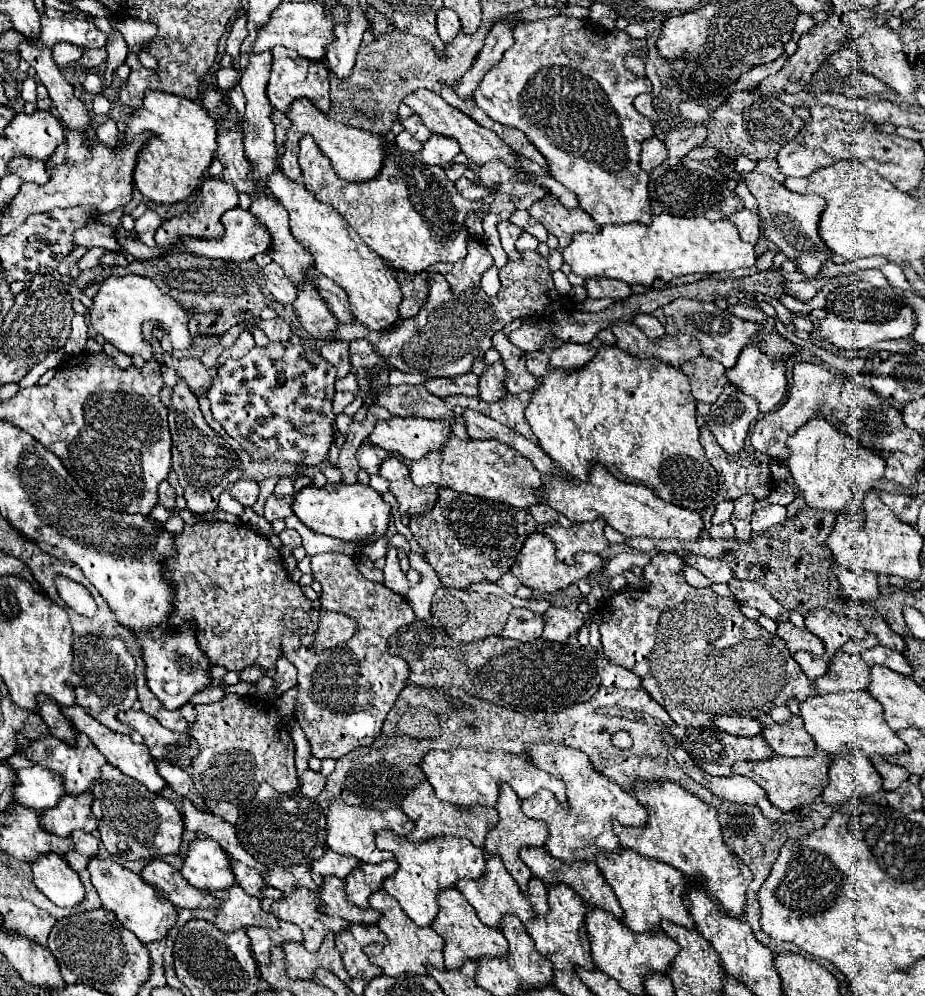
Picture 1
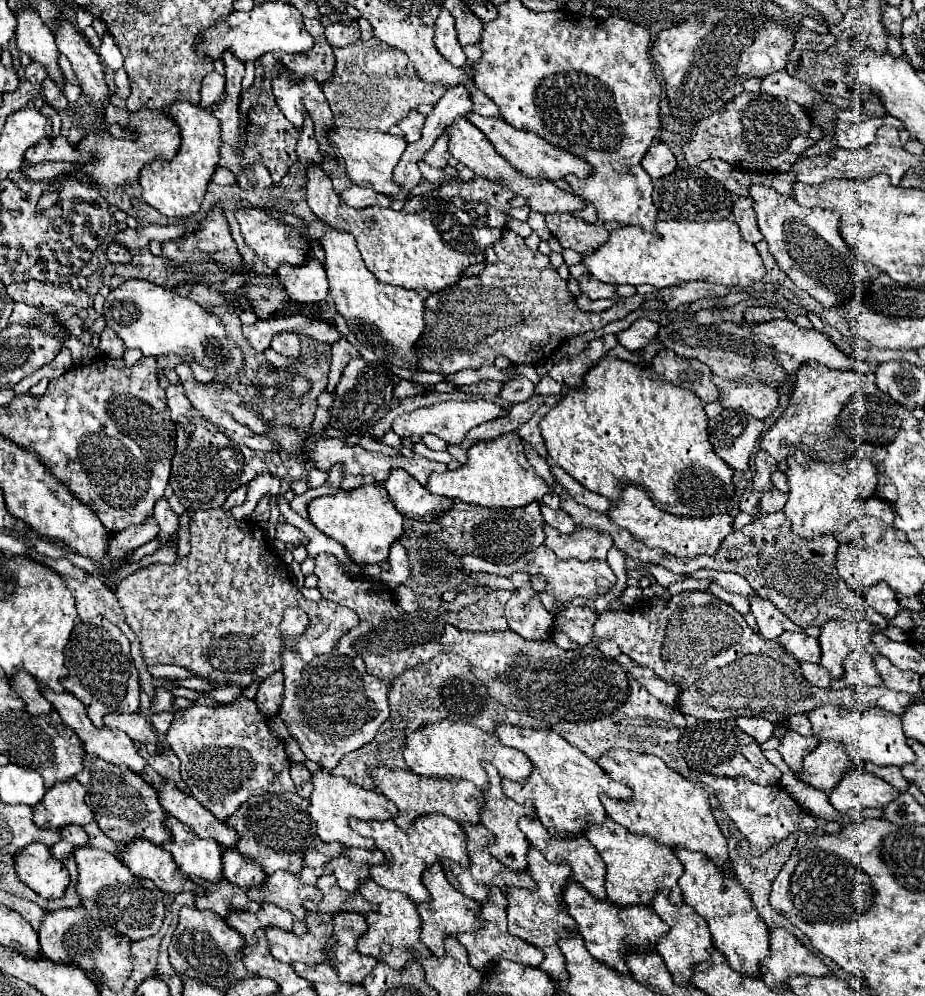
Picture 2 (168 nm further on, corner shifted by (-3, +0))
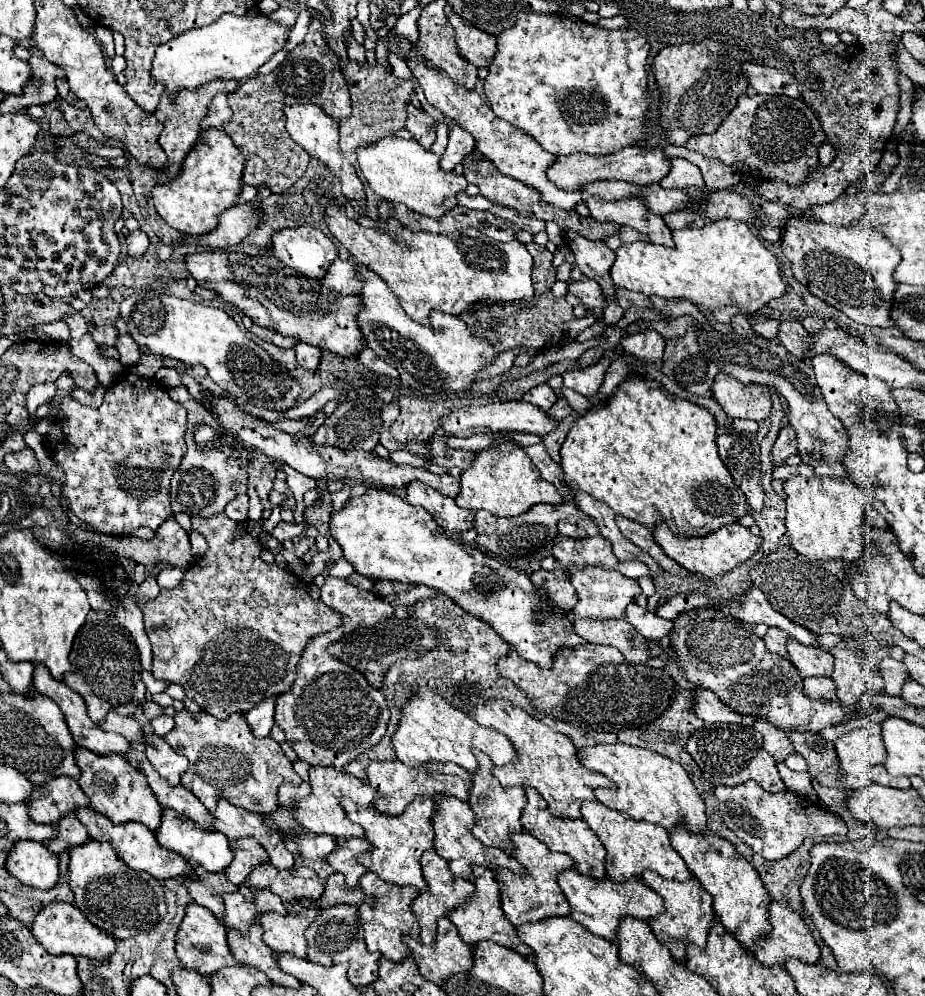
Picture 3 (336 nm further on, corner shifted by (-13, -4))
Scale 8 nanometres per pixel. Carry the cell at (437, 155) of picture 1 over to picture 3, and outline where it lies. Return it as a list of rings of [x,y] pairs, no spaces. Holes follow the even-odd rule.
[[[450,126],[448,146],[440,158],[440,168],[444,168],[446,172],[452,172],[454,166],[462,160],[462,156],[472,152],[474,142],[476,140],[472,140],[470,132],[464,132],[464,128],[460,128],[460,126]]]

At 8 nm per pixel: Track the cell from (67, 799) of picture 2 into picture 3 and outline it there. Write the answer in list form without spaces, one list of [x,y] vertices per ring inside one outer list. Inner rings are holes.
[[[54,778],[48,784],[36,786],[28,802],[28,814],[38,824],[58,824],[76,808],[90,808],[88,796],[74,778]]]

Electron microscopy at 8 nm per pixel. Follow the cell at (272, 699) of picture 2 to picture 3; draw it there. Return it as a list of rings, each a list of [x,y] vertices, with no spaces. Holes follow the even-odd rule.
[[[276,698],[262,700],[262,704],[256,704],[246,714],[246,720],[254,732],[254,736],[268,736],[274,726],[274,710],[276,710]]]

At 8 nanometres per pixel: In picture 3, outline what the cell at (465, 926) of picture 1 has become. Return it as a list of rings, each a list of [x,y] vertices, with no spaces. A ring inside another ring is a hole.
[[[424,852],[424,856],[420,858],[422,864],[422,874],[424,880],[428,882],[428,888],[424,892],[418,894],[418,898],[412,902],[412,912],[416,914],[420,926],[422,926],[422,942],[424,944],[434,944],[436,942],[436,922],[444,916],[448,916],[448,912],[452,912],[454,908],[460,908],[468,902],[468,896],[474,892],[474,884],[466,882],[462,878],[456,878],[450,870],[444,858],[440,858],[436,852]]]

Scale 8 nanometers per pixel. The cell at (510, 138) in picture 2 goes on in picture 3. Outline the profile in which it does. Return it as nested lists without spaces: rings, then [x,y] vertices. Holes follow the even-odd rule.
[[[624,148],[612,156],[602,156],[602,158],[592,158],[588,154],[570,154],[570,156],[556,156],[552,166],[548,166],[546,176],[556,184],[558,188],[564,190],[576,190],[582,188],[584,184],[592,184],[598,180],[624,180],[630,184],[654,184],[660,182],[662,176],[668,174],[668,162],[666,156],[662,154],[662,148]]]

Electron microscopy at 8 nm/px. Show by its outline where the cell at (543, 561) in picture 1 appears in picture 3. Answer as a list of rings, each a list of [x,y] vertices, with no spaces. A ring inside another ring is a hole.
[[[584,566],[582,570],[570,568],[568,574],[578,594],[578,604],[572,610],[574,618],[622,618],[632,598],[642,592],[636,580],[620,574],[618,570],[602,570],[598,566]]]

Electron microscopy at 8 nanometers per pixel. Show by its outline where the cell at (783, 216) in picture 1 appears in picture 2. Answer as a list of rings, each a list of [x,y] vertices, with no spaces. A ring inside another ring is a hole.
[[[754,186],[750,188],[750,196],[756,200],[754,210],[758,214],[758,226],[776,264],[800,290],[808,292],[824,308],[844,304],[842,288],[848,288],[848,284],[870,284],[866,264],[856,258],[854,250],[840,236],[840,216],[836,212],[798,206],[794,198],[782,196],[770,186]]]

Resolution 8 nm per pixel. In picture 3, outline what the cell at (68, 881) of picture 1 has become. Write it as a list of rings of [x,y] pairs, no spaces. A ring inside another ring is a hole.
[[[22,840],[14,846],[16,848],[10,850],[6,860],[6,868],[14,878],[18,878],[26,886],[40,890],[48,890],[58,884],[60,866],[56,854],[48,852],[42,842]]]

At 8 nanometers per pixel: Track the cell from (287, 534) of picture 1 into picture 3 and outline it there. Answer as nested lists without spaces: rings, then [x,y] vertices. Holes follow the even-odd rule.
[[[280,522],[274,530],[272,530],[272,536],[282,544],[286,540],[292,540],[296,536],[302,536],[306,532],[306,524],[290,524],[290,522]]]

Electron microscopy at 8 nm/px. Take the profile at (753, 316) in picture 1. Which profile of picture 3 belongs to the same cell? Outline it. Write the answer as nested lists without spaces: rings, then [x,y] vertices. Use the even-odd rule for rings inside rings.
[[[782,320],[780,328],[778,328],[778,340],[782,346],[786,346],[786,350],[798,358],[802,358],[802,352],[808,350],[806,340],[808,340],[808,332],[804,330],[804,326],[796,320]]]

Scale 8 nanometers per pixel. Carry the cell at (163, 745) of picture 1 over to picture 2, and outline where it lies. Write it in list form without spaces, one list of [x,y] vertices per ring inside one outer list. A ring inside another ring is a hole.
[[[134,712],[134,714],[106,714],[104,726],[110,730],[122,730],[134,742],[144,744],[150,754],[156,752],[156,746],[158,746],[156,732],[154,732],[152,724],[142,714],[138,714],[138,712]]]

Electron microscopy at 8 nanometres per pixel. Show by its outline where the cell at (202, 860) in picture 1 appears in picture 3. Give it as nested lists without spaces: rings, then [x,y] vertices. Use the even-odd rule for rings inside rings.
[[[172,808],[162,810],[162,824],[160,824],[158,832],[156,832],[156,840],[160,842],[160,846],[164,846],[164,848],[168,848],[172,852],[178,852],[182,858],[198,862],[208,872],[222,872],[232,862],[232,852],[228,848],[228,838],[224,834],[198,830],[198,826],[192,820],[180,816]]]

